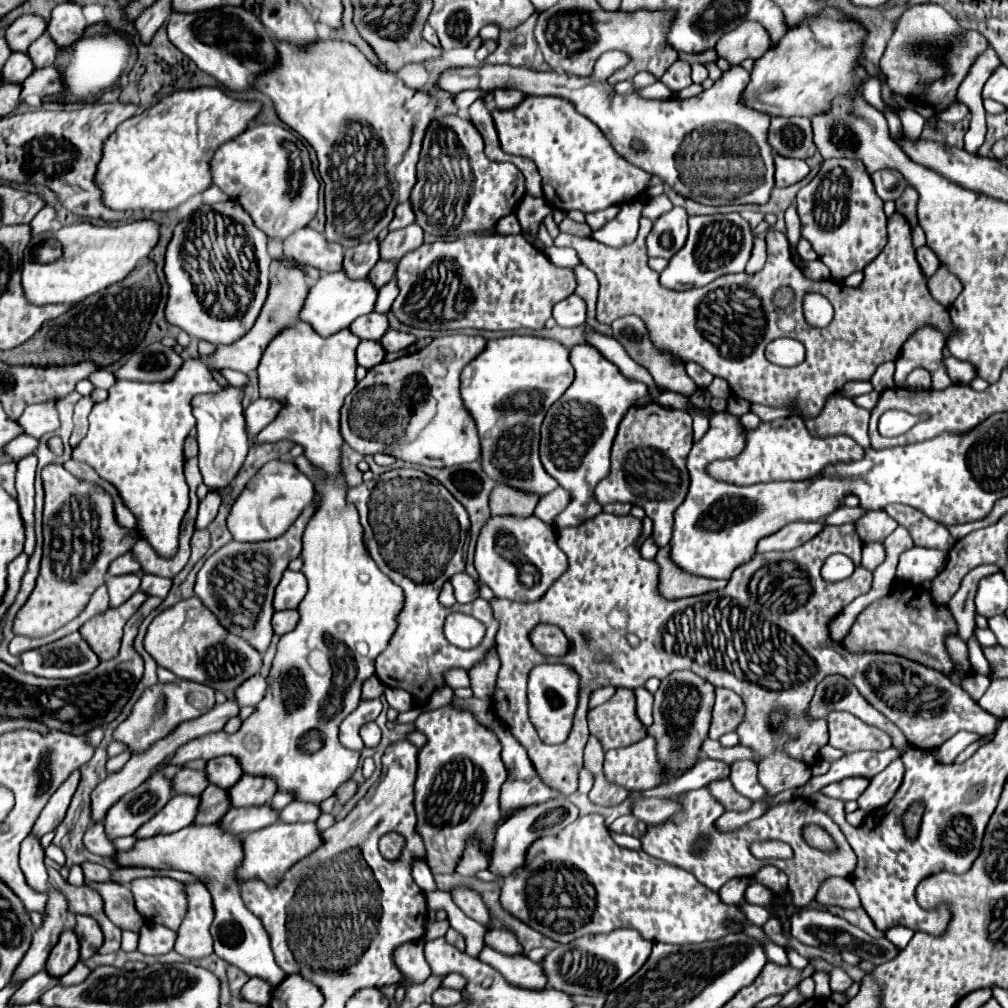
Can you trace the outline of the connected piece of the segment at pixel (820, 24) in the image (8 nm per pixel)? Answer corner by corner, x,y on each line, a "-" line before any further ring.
824,10
816,18
804,20
800,26
790,28
788,34
772,46
764,56
760,56
754,62
752,78
742,92
744,104
756,112
764,112
768,116
814,116
816,112
822,112
828,108
830,100
836,94
842,92
854,92
860,86
860,80
852,76
852,68
858,64
858,58
862,56
862,40
864,40
864,28
856,24
854,20
848,20
842,12
836,10

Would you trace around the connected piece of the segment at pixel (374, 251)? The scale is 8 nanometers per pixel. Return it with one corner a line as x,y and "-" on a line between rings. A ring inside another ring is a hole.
378,240
358,244
354,248
346,248
342,270
352,280
364,280
372,266
378,262

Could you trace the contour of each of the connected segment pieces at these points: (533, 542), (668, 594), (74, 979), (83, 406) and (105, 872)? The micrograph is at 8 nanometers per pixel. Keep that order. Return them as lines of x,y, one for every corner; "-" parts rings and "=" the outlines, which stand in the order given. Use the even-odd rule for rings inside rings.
530,516
530,518
488,518
488,524
482,528
478,544
476,544
476,558
474,566
478,570
480,582
488,584
496,598
508,598
516,602
534,602
538,600
550,584
566,570
566,556
556,546
556,530
550,524
544,524
542,520
=
668,546
660,548
656,558
660,566
660,576
658,576
658,592
666,600
678,600
678,598
688,598
688,596
698,596
704,592
720,590
726,586
726,580
712,580
712,578
700,578
700,576
688,576
686,572
680,572
676,564
668,560
=
78,962
68,974
64,974
64,976
60,978
60,986
74,986
74,984
80,984
80,982
84,982
88,976
90,976
90,970
88,970
82,962
=
84,396
78,404
76,404
73,420
74,430
70,436
69,444
71,447
76,446
86,436
86,422
88,422
88,412
92,408
92,400
88,396
=
84,862
82,870
84,870
86,882
108,882
110,880
110,870
106,866
102,866
102,864

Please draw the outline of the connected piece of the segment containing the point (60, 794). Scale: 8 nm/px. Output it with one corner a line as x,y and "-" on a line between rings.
74,770
74,772
66,778
66,782
64,782
64,784
52,794
52,798
48,800
46,808
42,810
40,818
38,818
36,824
34,824
32,834
42,834
42,836
44,836
46,832
58,828
58,824
60,824
60,822
64,820
64,816
66,816
66,810
68,810
68,806
70,806
72,794
76,792
78,780
80,780
80,772

